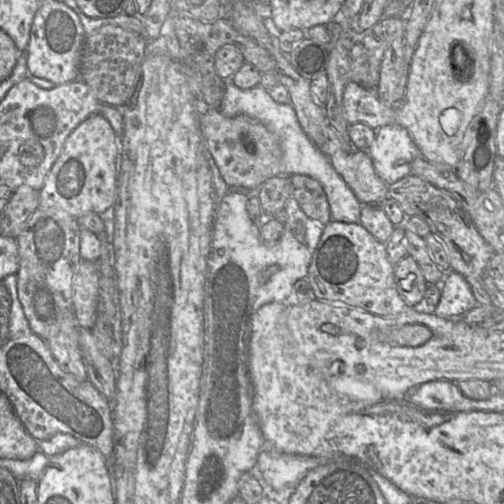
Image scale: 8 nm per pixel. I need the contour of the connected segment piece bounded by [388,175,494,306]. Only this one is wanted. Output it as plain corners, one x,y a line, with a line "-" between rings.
408,175
389,185
388,196
399,204
407,218
419,216
428,224
431,233
446,248
450,270
461,274
467,280
478,305
491,306
491,298
481,283
481,274
488,268
494,253
462,204
447,192
414,175

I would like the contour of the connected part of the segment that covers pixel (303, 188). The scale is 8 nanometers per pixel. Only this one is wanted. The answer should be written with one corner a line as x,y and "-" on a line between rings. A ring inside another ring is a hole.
292,175
290,182
292,197
310,219
323,227
331,222
330,206
320,182
305,175

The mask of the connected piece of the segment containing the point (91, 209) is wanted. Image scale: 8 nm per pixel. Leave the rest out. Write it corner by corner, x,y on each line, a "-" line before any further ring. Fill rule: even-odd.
94,113
81,122
66,139
61,154
48,172
39,191
40,209
57,208
74,218
87,213
101,214
116,202
119,142
109,121

